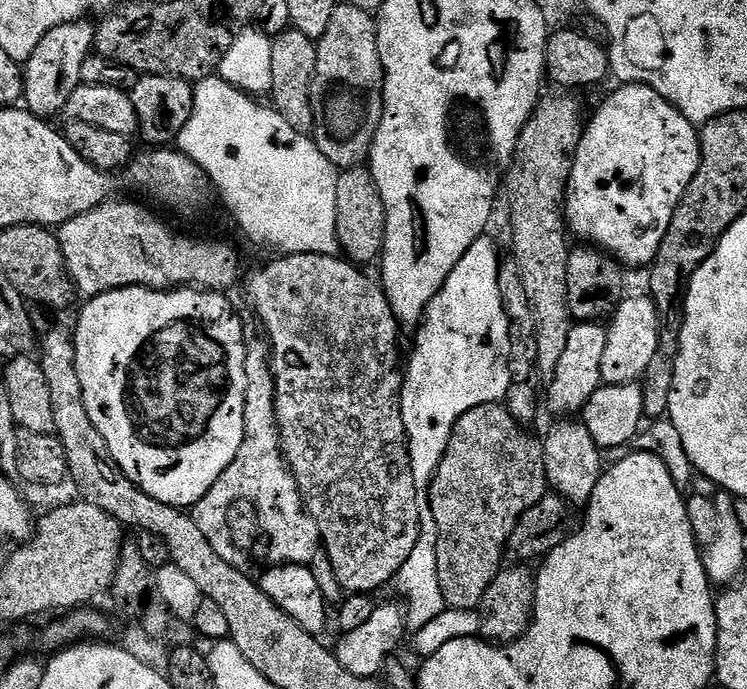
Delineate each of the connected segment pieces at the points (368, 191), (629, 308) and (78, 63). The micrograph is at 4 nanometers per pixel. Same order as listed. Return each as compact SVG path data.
M367 167L345 168L340 172L338 186L336 187L336 229L338 230L338 238L340 239L340 252L343 253L351 263L357 266L368 266L364 264L370 263L371 260L379 261L381 259L384 250L384 239L386 238L386 206L382 206L382 194L378 194L378 186L374 182L371 171L369 171Z
M651 295L632 296L621 300L616 308L616 313L611 316L607 325L608 337L606 338L606 348L602 355L601 378L604 384L634 384L643 377L646 366L654 359L654 354L658 350L660 341L660 315L656 309L656 304L652 301Z
M87 19L75 20L72 24L63 24L46 34L42 42L30 54L23 65L24 69L24 98L23 103L29 112L41 118L60 116L64 107L70 102L72 91L80 87L82 62L93 55L96 43L95 27Z

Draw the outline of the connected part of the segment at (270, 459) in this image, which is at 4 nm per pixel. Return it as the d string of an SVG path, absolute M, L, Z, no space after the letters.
M263 339L247 341L246 347L246 406L244 407L244 441L230 466L210 486L210 490L191 509L191 516L198 522L198 530L206 534L210 546L214 546L214 554L222 558L222 562L230 562L230 566L241 570L252 570L255 564L275 566L278 564L311 565L314 554L322 551L318 522L309 514L300 496L300 487L292 477L284 458L284 450L280 446L280 427L276 421L276 379L272 373L270 348Z

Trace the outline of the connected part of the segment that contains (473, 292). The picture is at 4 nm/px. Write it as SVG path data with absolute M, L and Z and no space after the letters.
M481 238L474 242L474 246L470 246L470 250L466 250L466 254L462 254L462 262L458 262L458 266L454 266L454 270L450 274L450 278L446 278L446 282L442 286L442 290L430 302L426 313L426 319L419 325L420 333L416 336L416 349L412 352L412 357L407 357L406 371L402 376L402 387L400 390L400 413L402 414L402 422L404 423L404 432L408 435L408 453L410 454L410 466L414 470L414 486L422 493L418 498L418 510L420 511L420 533L418 534L418 542L414 542L414 550L410 550L410 558L406 558L406 562L400 567L400 572L394 578L395 583L400 583L400 592L408 599L406 603L406 624L409 629L417 630L426 626L438 615L442 614L446 609L444 599L442 598L442 586L438 586L438 522L434 522L434 510L428 505L428 497L424 495L432 484L434 474L438 470L438 466L442 462L442 458L446 454L446 446L450 442L450 434L454 430L454 426L458 422L458 418L462 418L462 414L466 414L466 410L474 410L483 404L499 404L503 401L504 395L508 392L510 386L510 374L508 373L508 358L505 353L510 346L510 338L508 337L508 319L502 310L502 302L498 294L498 270L500 269L501 255L496 254L496 244L489 238Z

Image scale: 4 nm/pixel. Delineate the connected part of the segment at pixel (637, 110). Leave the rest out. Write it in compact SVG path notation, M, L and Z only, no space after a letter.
M620 84L617 92L612 92L600 104L600 109L592 116L592 121L583 125L580 141L574 153L572 170L568 177L568 186L564 197L564 219L566 228L577 241L587 242L603 250L607 255L615 258L621 265L629 269L651 265L652 259L658 254L658 246L662 246L662 238L666 238L666 230L670 230L670 218L674 218L674 210L678 202L682 202L682 194L686 194L686 186L698 174L700 165L700 134L697 125L688 121L662 94L658 94L645 84Z

